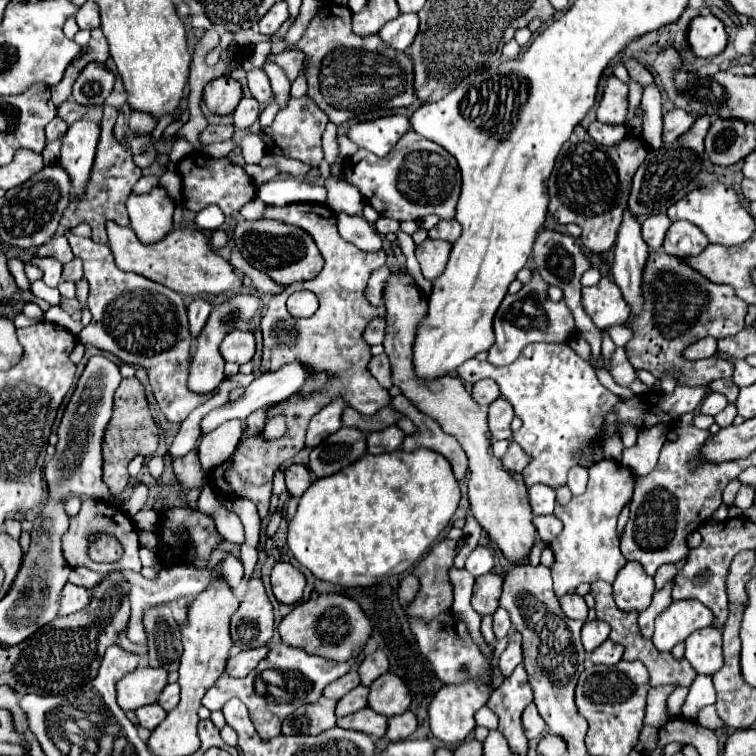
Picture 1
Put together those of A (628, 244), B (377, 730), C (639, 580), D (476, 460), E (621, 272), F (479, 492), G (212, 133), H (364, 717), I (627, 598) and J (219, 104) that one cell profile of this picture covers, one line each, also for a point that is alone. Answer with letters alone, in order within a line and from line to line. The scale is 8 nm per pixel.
A E
B H
C I
D F
G
J

